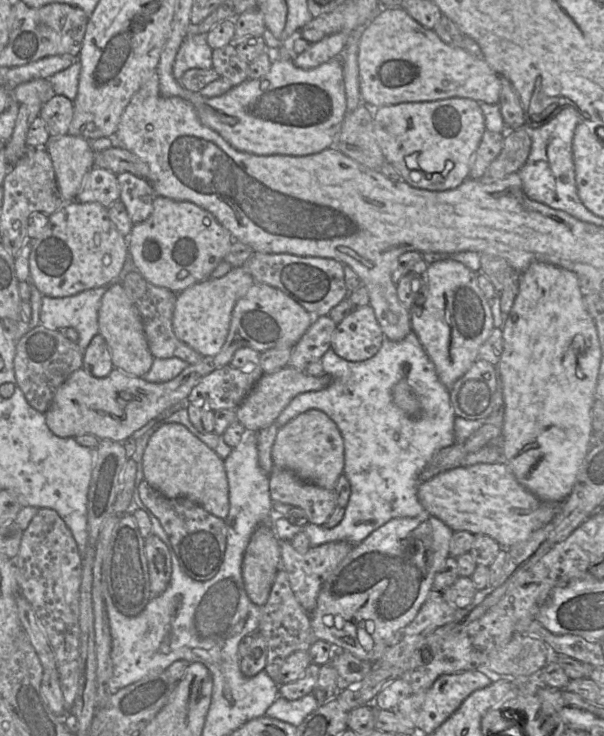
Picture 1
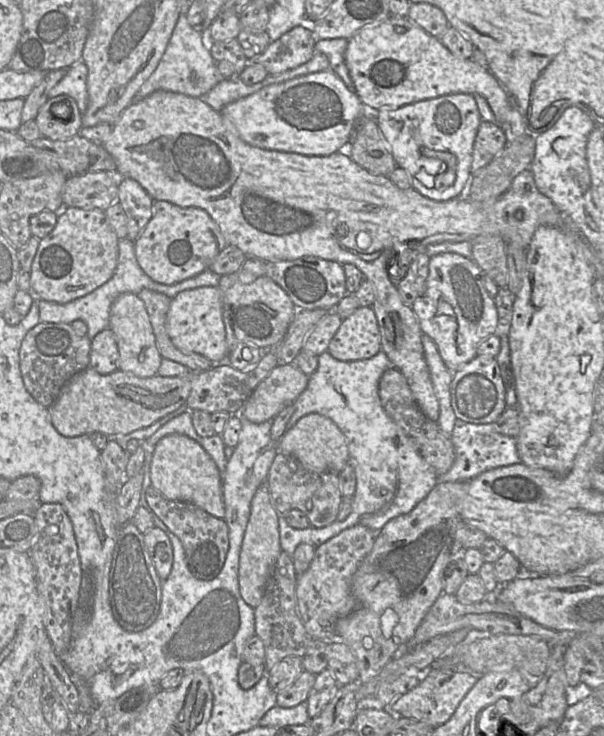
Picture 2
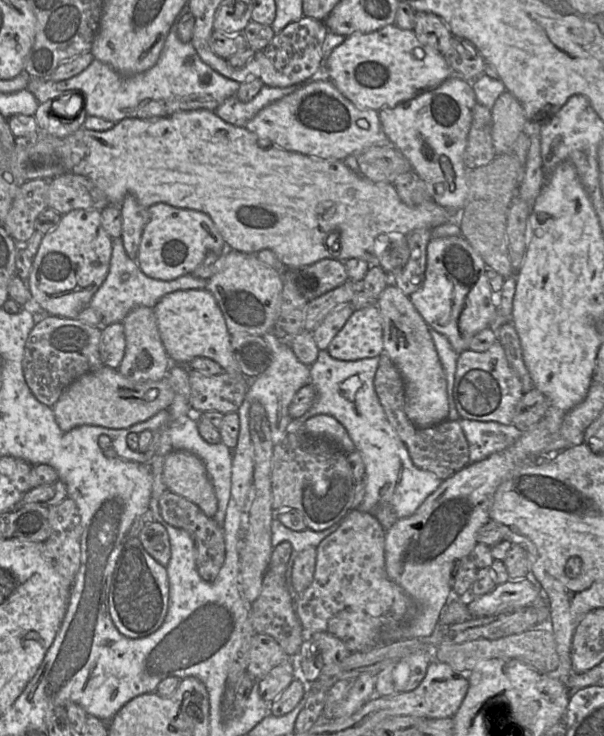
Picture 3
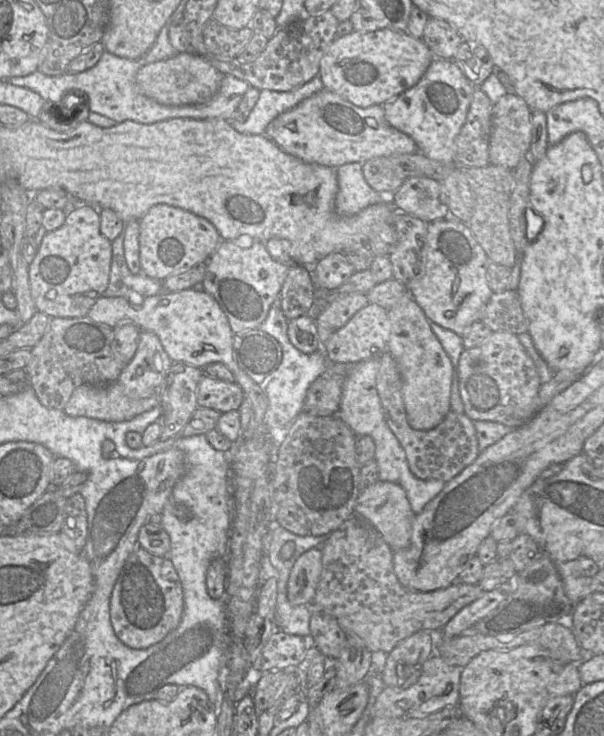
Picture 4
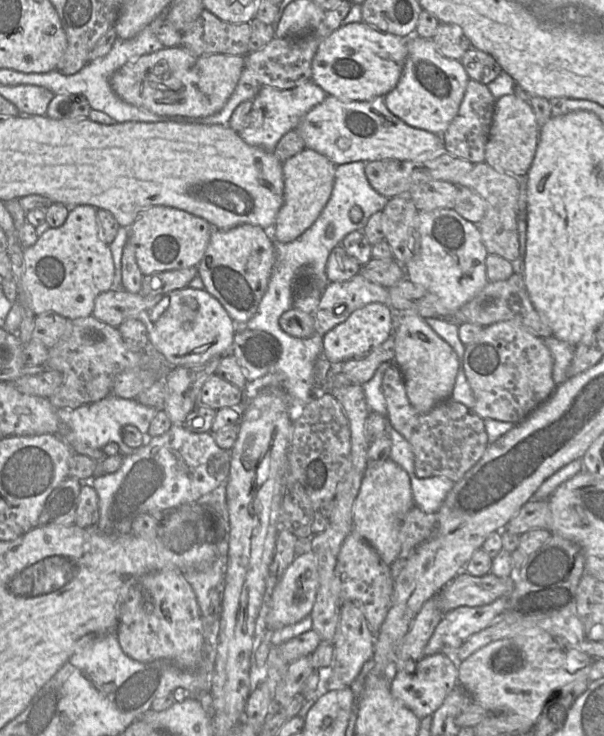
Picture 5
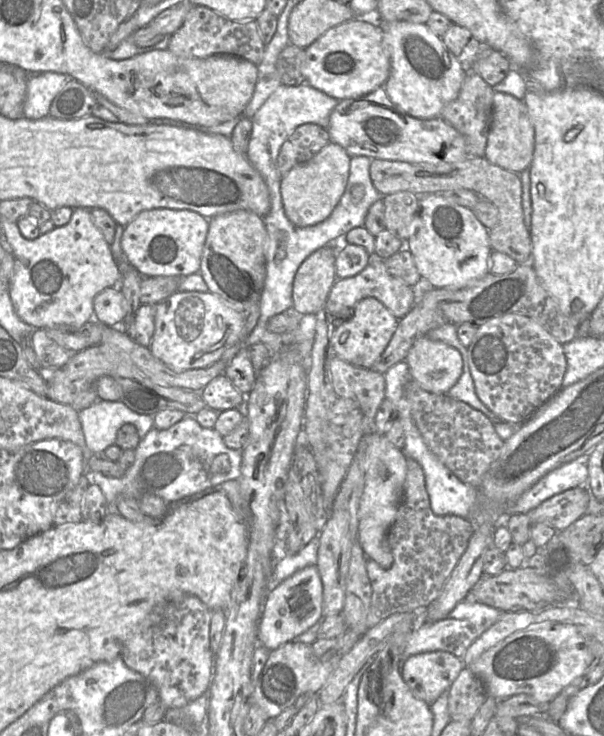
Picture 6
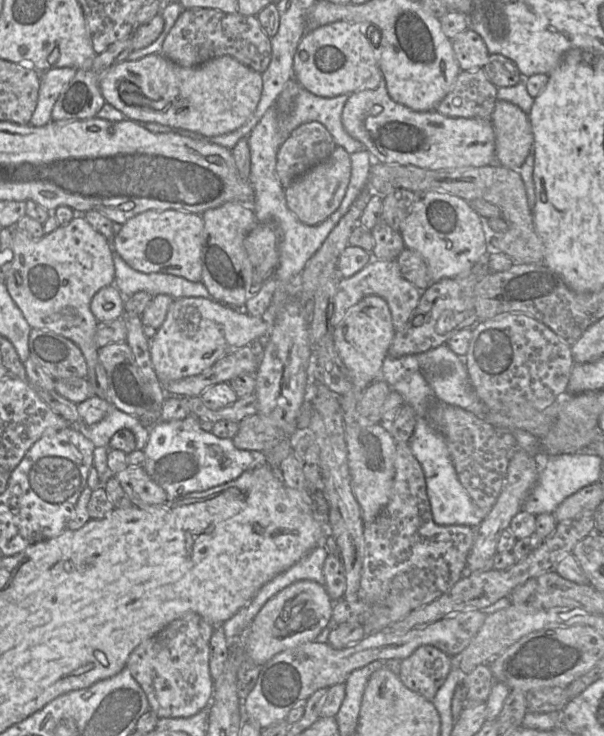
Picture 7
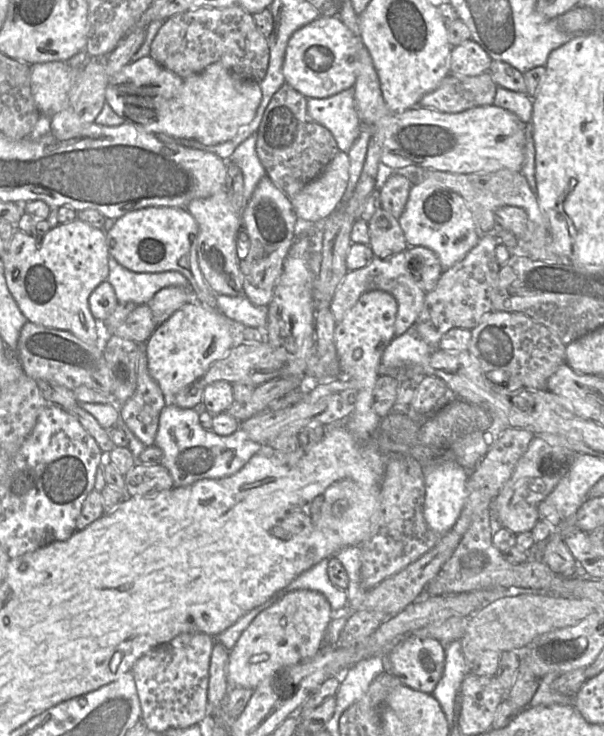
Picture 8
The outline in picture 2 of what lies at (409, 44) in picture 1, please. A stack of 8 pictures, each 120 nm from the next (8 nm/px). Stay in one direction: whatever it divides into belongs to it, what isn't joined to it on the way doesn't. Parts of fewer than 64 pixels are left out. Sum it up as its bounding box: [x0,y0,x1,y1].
[345,15,513,124]

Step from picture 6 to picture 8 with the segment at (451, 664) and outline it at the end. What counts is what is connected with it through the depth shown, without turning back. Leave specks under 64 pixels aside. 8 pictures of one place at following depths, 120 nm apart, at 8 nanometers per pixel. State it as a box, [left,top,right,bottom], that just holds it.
[386,635,445,694]

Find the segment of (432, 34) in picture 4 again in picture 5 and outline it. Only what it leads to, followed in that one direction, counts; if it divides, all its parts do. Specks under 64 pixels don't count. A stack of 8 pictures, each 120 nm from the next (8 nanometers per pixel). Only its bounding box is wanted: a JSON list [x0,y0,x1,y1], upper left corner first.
[431,22,471,60]

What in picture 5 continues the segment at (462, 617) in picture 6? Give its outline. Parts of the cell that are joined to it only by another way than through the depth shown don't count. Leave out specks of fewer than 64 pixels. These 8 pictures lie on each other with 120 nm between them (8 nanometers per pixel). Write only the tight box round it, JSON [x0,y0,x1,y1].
[424,597,508,662]

